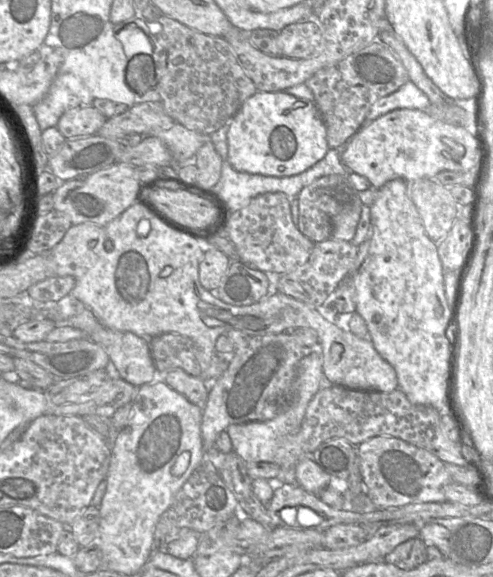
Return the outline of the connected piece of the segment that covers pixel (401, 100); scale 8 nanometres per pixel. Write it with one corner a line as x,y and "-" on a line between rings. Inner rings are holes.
408,81
395,92
378,99
371,106
366,122
372,122
396,109
427,110
429,105
427,96
411,81

